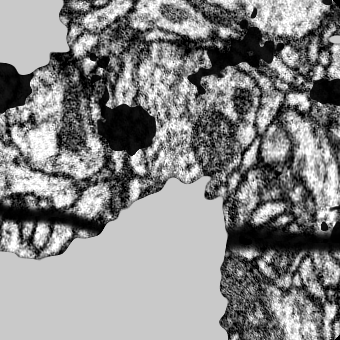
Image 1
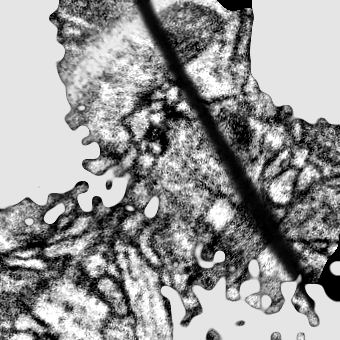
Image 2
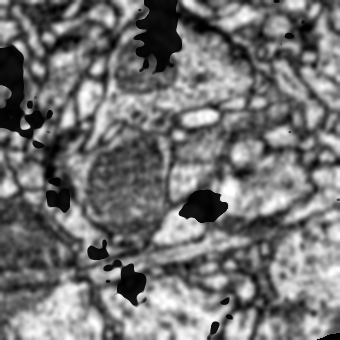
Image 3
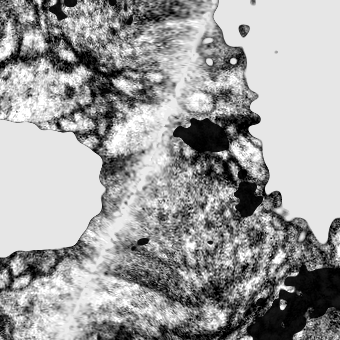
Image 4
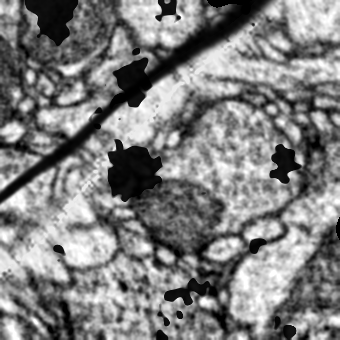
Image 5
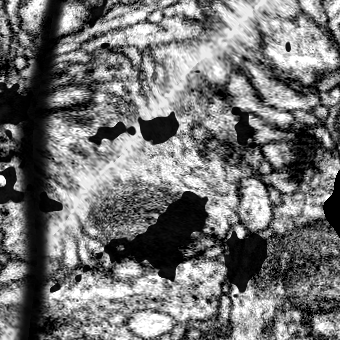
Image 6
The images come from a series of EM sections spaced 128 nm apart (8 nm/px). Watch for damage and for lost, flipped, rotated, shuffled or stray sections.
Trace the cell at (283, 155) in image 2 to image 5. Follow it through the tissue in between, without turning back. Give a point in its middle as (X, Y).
(72, 94)

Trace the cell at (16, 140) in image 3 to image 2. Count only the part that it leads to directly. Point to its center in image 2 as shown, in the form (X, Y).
(94, 264)

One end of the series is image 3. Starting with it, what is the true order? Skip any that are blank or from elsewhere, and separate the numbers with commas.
3, 1, 6, 5, 4, 2

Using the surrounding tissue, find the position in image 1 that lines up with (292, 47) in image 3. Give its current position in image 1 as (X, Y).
(124, 0)

